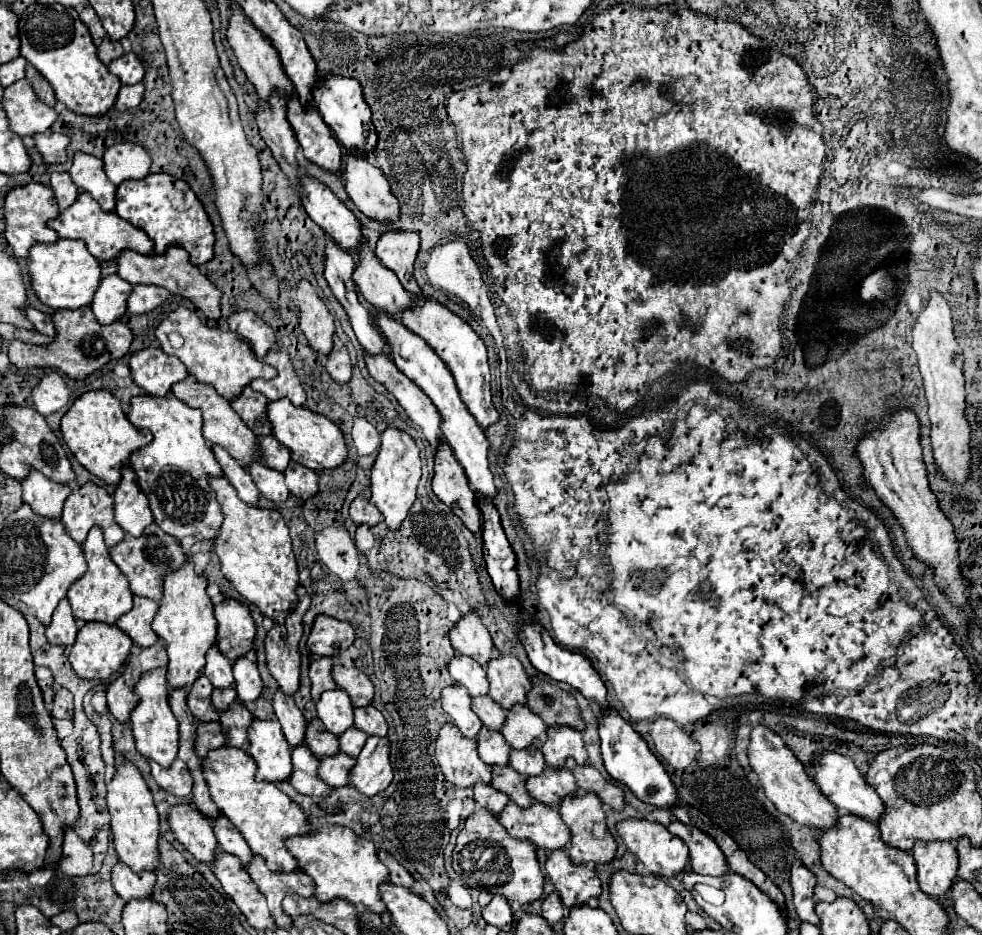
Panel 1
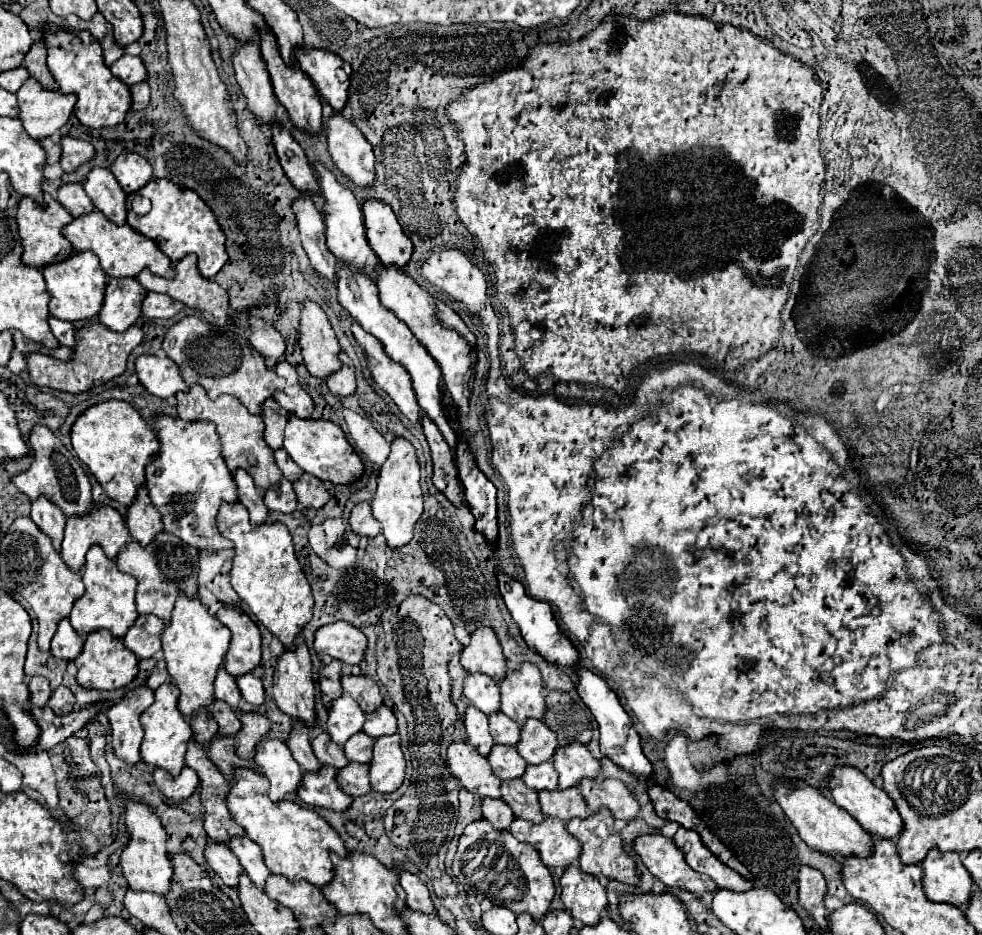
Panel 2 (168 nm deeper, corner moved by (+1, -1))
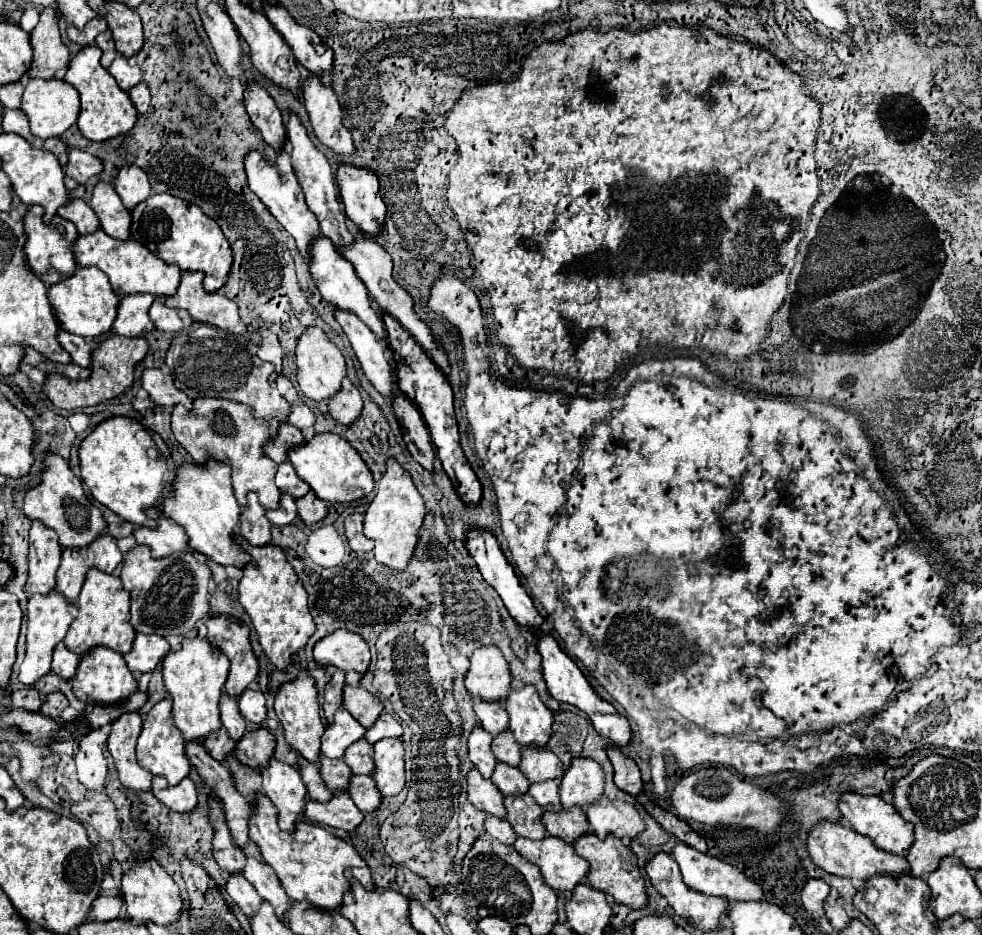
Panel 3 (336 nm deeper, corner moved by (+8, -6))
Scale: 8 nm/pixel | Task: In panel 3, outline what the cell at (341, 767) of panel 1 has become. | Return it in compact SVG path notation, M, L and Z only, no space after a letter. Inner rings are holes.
M354 775L348 787L348 795L362 809L362 813L372 813L380 807L380 791L370 775Z

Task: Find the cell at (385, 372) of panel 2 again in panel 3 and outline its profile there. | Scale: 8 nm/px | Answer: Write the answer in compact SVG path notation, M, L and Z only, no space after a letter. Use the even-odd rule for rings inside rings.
M334 309L334 317L348 335L352 349L368 377L368 381L382 393L392 397L394 393L394 365L388 359L386 345L376 339L376 335L352 313L346 313L344 309Z

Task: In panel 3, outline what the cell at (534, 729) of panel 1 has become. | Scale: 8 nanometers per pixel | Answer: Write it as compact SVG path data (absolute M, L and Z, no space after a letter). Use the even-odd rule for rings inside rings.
M522 747L520 771L528 777L530 783L542 783L548 779L562 779L564 767L560 759L548 749Z

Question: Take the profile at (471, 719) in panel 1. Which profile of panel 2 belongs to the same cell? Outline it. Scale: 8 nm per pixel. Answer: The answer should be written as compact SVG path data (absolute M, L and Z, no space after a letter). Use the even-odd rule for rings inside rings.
M475 706L465 708L465 730L467 730L467 742L473 744L479 754L487 756L493 746L493 740L489 734L487 716L483 716L483 712L479 712Z

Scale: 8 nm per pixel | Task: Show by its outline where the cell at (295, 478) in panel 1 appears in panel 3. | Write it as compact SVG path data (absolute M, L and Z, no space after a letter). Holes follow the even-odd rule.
M312 491L308 495L304 495L302 499L298 499L296 505L298 505L298 515L304 521L304 525L320 523L328 515L328 509L330 509L330 505L322 499L318 499L316 493L312 493Z

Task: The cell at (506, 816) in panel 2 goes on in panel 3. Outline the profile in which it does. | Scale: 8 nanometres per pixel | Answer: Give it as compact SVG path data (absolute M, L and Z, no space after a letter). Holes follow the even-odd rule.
M488 817L486 823L484 823L484 827L486 827L486 833L488 833L490 837L502 841L504 845L514 845L514 841L518 839L518 835L514 833L512 825L510 825L508 821L504 821L504 819Z

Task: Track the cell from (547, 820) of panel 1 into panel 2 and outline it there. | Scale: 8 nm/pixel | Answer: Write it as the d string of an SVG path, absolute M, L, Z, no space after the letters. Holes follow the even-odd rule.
M515 818L511 822L509 832L525 844L531 844L539 850L541 860L547 866L559 866L567 868L569 864L577 862L581 854L581 844L577 842L575 836L571 836L565 828L563 820L555 818L543 818L539 824L531 824L525 820Z

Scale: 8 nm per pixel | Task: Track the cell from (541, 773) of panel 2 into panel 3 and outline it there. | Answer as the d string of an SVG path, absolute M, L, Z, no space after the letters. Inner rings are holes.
M544 781L544 783L532 783L530 795L536 799L538 805L542 805L544 811L562 811L560 803L560 781Z

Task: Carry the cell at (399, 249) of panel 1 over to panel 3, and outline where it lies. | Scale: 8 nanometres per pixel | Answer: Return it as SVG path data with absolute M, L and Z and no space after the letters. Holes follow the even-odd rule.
M340 165L336 171L336 185L346 215L354 221L354 225L362 233L378 237L382 231L386 205L378 193L378 177L374 171L368 167Z

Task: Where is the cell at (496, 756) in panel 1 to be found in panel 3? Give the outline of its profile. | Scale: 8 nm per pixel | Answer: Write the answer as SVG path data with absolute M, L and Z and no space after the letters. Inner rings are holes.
M498 763L492 783L504 793L504 795L526 795L530 789L530 781L520 773L520 769Z

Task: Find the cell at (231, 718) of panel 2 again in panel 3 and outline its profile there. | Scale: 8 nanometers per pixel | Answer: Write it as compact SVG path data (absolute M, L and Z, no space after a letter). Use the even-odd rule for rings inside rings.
M222 727L218 733L212 733L212 735L204 741L204 747L206 747L206 751L208 751L216 761L226 761L228 755L234 751L236 743L228 737L226 729Z

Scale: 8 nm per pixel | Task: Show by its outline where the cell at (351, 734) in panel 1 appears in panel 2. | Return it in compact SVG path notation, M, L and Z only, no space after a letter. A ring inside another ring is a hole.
M357 732L345 742L345 756L351 762L369 762L371 760L371 748L373 748L373 738L369 738L365 732Z

